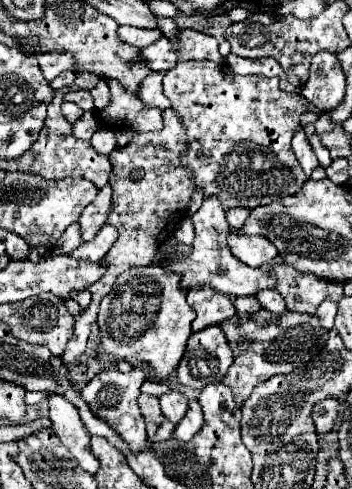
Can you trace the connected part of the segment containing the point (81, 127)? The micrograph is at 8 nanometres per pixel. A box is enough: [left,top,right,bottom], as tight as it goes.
[74,112,100,142]

